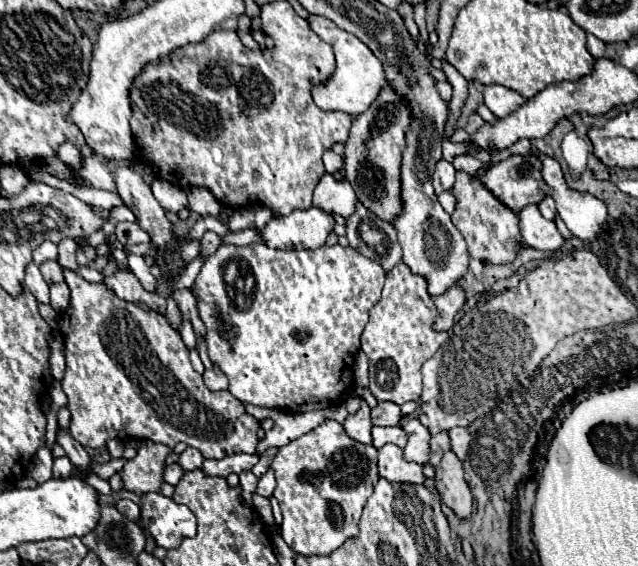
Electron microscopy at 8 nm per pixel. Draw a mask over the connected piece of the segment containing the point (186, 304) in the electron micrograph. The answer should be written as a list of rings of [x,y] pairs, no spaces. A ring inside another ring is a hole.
[[[190,289],[174,291],[174,295],[172,295],[172,297],[178,301],[182,315],[184,315],[186,319],[190,319],[190,321],[192,321],[194,331],[196,331],[198,335],[202,335],[202,337],[204,337],[204,323],[200,323],[200,317],[196,315],[196,297],[192,295],[192,291],[190,291]]]

